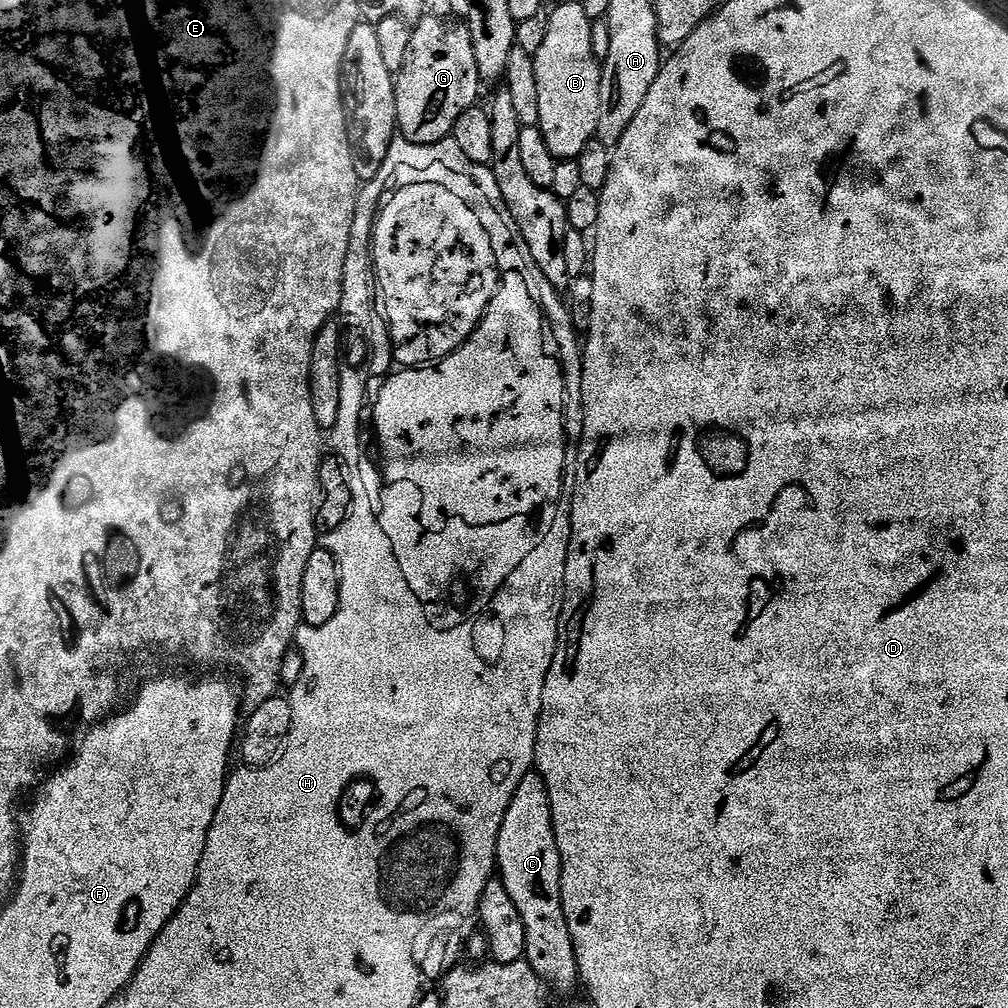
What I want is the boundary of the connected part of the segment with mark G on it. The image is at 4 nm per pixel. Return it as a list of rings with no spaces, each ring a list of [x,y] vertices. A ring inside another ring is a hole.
[[[425,15],[423,19],[419,21],[413,27],[412,37],[410,38],[410,50],[406,50],[406,62],[402,66],[400,72],[395,73],[394,79],[396,82],[396,127],[399,135],[407,141],[409,144],[437,144],[439,140],[447,140],[451,137],[454,126],[458,122],[458,118],[462,118],[462,114],[466,114],[466,110],[477,107],[478,101],[476,100],[480,96],[480,87],[482,87],[482,81],[480,78],[480,71],[478,70],[478,61],[474,58],[474,42],[470,38],[470,30],[467,23],[460,22],[460,24],[448,24],[447,19],[439,16]]]

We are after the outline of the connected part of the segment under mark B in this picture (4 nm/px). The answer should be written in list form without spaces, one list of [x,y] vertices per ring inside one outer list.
[[[579,2],[572,4],[560,4],[556,9],[548,12],[548,25],[546,26],[546,39],[542,41],[542,46],[534,53],[536,62],[536,73],[538,74],[538,118],[540,133],[542,138],[546,138],[546,146],[550,146],[550,154],[556,156],[557,161],[576,160],[582,154],[586,144],[591,140],[597,139],[600,130],[600,69],[601,61],[596,59],[594,46],[592,45],[592,26],[593,20],[586,18],[586,10],[582,10]]]

